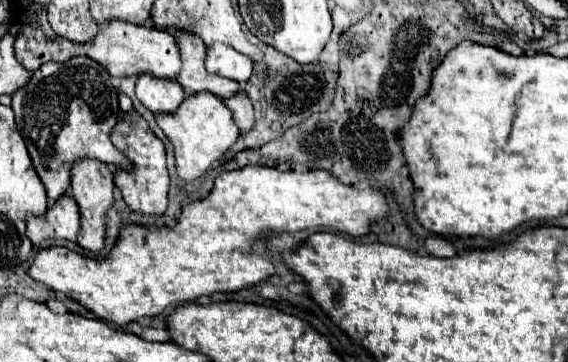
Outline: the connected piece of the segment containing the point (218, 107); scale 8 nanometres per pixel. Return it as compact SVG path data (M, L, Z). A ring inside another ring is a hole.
M197 92L185 98L175 112L155 114L159 128L165 132L175 152L175 168L179 178L195 180L199 178L215 160L219 160L239 138L239 128L233 122L231 110L223 106L223 100L209 92Z

